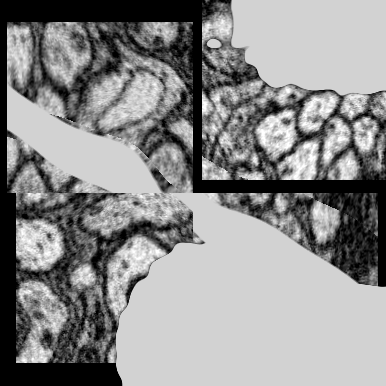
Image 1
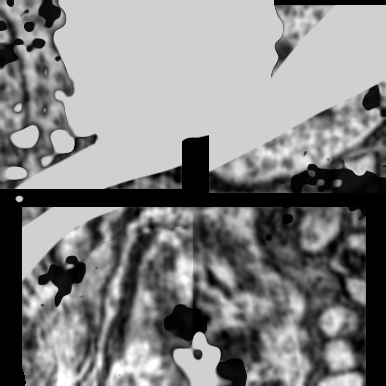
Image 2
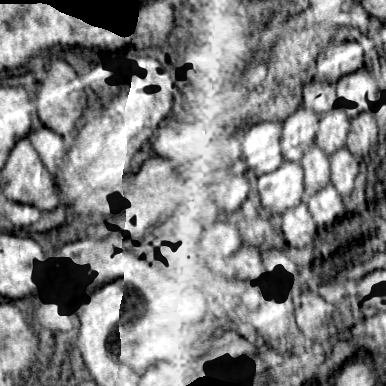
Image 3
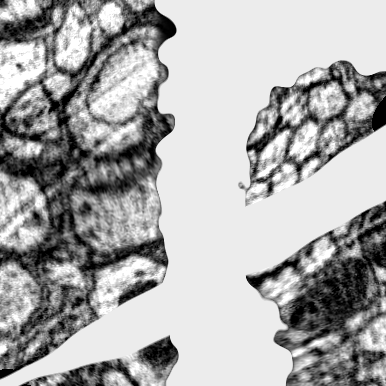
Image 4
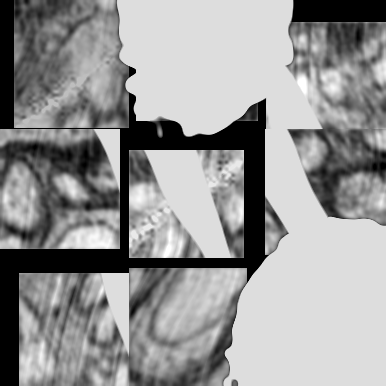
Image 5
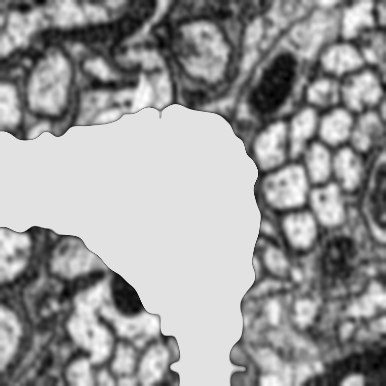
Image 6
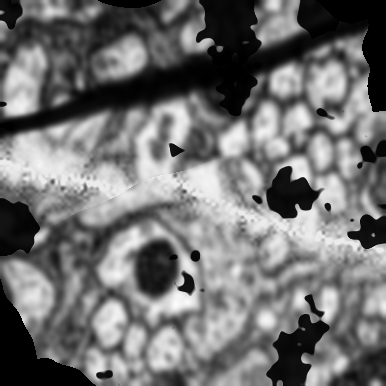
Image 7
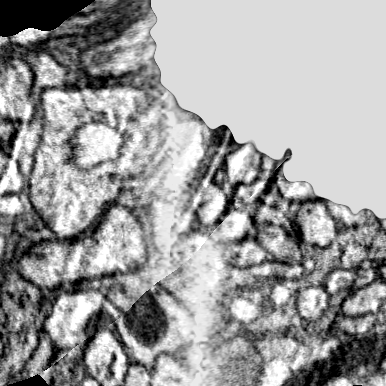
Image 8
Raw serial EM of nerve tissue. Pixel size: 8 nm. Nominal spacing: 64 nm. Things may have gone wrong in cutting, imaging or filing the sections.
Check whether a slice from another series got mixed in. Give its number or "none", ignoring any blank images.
2

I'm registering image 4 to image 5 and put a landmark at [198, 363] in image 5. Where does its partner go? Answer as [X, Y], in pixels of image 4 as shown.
[130, 156]

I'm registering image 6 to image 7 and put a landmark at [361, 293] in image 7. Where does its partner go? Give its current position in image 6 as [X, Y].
[335, 303]

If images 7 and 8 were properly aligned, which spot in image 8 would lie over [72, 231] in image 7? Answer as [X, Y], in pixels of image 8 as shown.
[20, 279]

